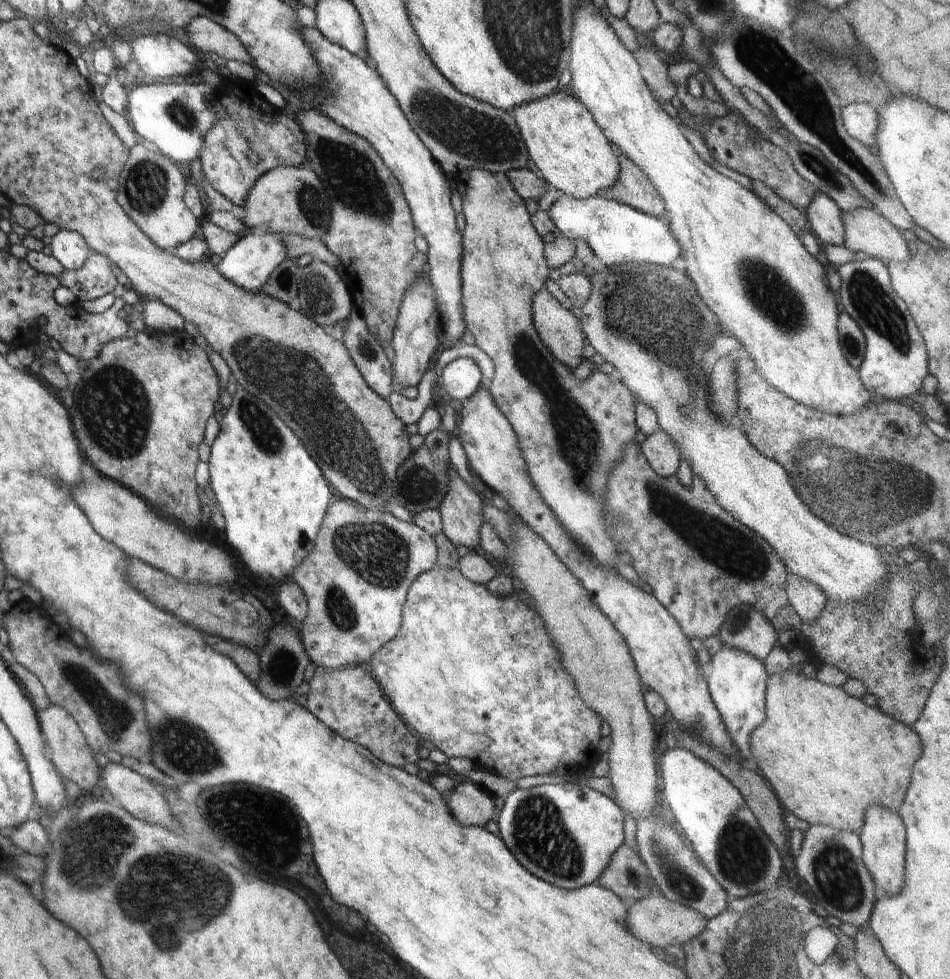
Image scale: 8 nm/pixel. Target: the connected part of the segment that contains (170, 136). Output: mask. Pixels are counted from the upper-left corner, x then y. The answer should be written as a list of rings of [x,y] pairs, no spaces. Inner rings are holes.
[[[153,84],[141,85],[130,90],[132,96],[128,96],[128,104],[130,104],[130,124],[132,128],[148,142],[152,142],[156,146],[156,150],[165,154],[171,161],[179,165],[189,165],[199,158],[204,146],[204,136],[210,132],[210,128],[214,128],[218,124],[218,112],[216,108],[212,108],[212,100],[214,100],[214,88],[210,84]]]

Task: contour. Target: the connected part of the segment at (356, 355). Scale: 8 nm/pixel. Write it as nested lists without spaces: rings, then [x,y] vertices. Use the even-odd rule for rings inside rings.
[[[355,309],[352,310],[348,318],[349,325],[343,334],[343,343],[346,345],[352,360],[356,363],[360,374],[364,377],[366,384],[376,394],[387,399],[394,390],[393,366],[369,331],[366,319],[360,312]]]

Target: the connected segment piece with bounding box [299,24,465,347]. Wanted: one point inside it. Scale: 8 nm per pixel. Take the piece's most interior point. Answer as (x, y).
(355, 97)

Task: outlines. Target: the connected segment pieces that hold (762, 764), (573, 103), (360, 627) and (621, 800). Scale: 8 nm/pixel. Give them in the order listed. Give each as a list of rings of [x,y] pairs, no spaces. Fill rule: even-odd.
[[[800,668],[790,669],[787,673],[782,673],[780,676],[771,676],[767,680],[765,690],[766,694],[766,722],[762,726],[758,726],[752,731],[751,751],[756,760],[756,767],[760,768],[762,776],[768,780],[768,784],[774,788],[778,800],[782,802],[782,806],[786,810],[790,810],[796,818],[800,818],[802,822],[808,822],[812,825],[828,826],[840,830],[852,830],[858,832],[864,826],[864,812],[870,806],[884,806],[886,810],[894,810],[898,812],[902,802],[904,802],[904,794],[906,788],[910,784],[910,776],[912,776],[912,766],[916,764],[916,760],[922,754],[922,742],[920,738],[914,734],[914,730],[910,730],[908,726],[896,722],[894,718],[883,713],[878,706],[871,707],[866,705],[862,700],[846,696],[844,690],[840,688],[830,688],[826,684],[820,684],[818,680],[802,680],[802,672]]]
[[[552,96],[542,102],[522,104],[514,108],[514,118],[529,158],[534,160],[549,188],[577,199],[587,199],[601,195],[618,180],[617,156],[588,108],[576,100],[576,96]]]
[[[340,496],[328,507],[320,526],[314,550],[291,579],[308,598],[307,614],[302,620],[301,641],[314,666],[341,669],[344,666],[364,665],[392,636],[398,634],[402,604],[406,592],[419,574],[437,567],[435,538],[415,523],[406,523],[386,511],[371,511],[355,506]]]
[[[496,494],[493,501],[488,502],[490,505],[500,510],[508,511],[516,520],[517,526],[513,529],[513,546],[509,547],[514,556],[508,556],[508,565],[511,566],[513,574],[517,577],[516,582],[522,586],[527,593],[534,598],[538,614],[544,620],[546,630],[550,632],[550,636],[554,636],[554,642],[558,644],[558,648],[564,654],[564,664],[568,666],[570,674],[574,676],[574,682],[578,686],[578,692],[582,696],[582,700],[600,716],[604,716],[610,726],[612,726],[612,750],[609,750],[609,770],[610,782],[614,788],[614,796],[612,800],[618,802],[620,808],[624,808],[624,812],[630,813],[635,820],[637,818],[646,818],[652,813],[660,811],[656,802],[655,786],[656,786],[656,766],[654,765],[654,743],[656,742],[656,734],[654,733],[654,720],[647,709],[643,694],[644,690],[640,688],[640,680],[638,674],[634,670],[630,652],[624,644],[624,640],[620,638],[620,634],[614,630],[614,626],[608,622],[608,618],[596,608],[593,602],[588,598],[587,590],[569,569],[562,564],[562,561],[552,552],[542,538],[538,538],[532,529],[526,525],[516,514],[509,504]]]

